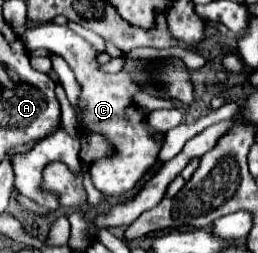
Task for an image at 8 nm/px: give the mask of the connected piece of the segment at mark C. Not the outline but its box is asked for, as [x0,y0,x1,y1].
[23,23,161,197]

